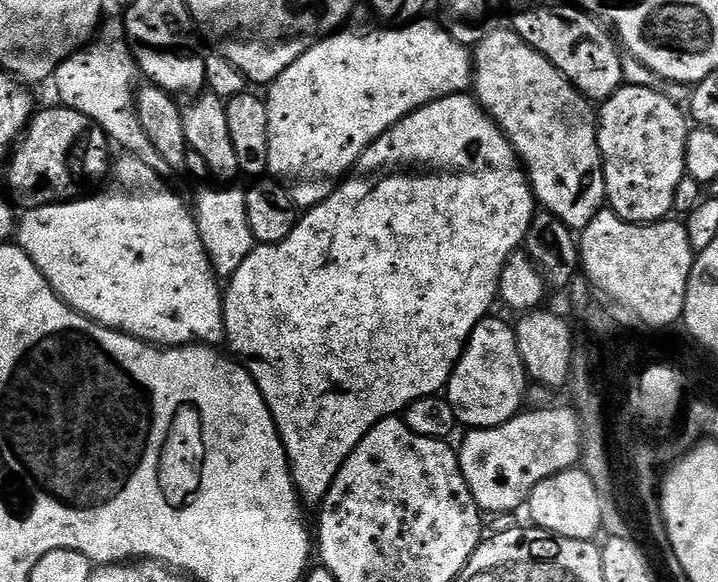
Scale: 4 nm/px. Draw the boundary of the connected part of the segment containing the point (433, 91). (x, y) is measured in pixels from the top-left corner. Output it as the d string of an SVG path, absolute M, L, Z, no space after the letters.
M417 18L403 26L384 26L384 29L376 28L371 32L370 29L341 27L330 36L323 37L316 41L312 47L294 62L294 66L286 66L282 74L273 80L267 89L266 103L268 106L268 125L270 126L270 154L268 155L268 172L271 179L275 180L290 194L290 198L296 203L297 209L307 210L316 204L321 204L329 192L334 187L334 182L348 175L356 167L360 156L371 146L378 137L386 134L386 130L394 127L399 120L406 118L414 110L426 106L435 100L441 100L447 96L464 94L472 87L472 69L474 67L474 56L465 45L459 44L453 36L444 28L443 24L435 19L424 20Z

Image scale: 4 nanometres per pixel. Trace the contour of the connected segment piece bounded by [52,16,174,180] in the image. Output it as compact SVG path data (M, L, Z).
M116 16L100 26L95 39L83 45L69 55L62 63L56 65L52 83L63 107L86 114L103 132L109 141L118 144L127 155L138 158L154 170L163 180L173 177L171 166L163 161L158 150L150 143L150 138L137 120L135 89L140 78L136 60L132 56L124 38L124 22Z

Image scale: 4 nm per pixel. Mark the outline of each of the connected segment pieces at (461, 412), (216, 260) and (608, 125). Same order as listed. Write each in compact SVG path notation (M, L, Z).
M485 318L474 326L446 385L446 398L465 429L497 428L519 416L526 404L530 377L518 354L516 329L504 320Z
M212 186L209 192L200 192L196 196L194 215L202 246L208 255L208 261L217 277L227 278L250 258L253 248L257 247L254 234L250 230L250 221L246 218L246 191L237 186Z
M624 84L598 108L596 137L600 161L604 164L604 194L607 207L618 218L631 224L657 224L673 215L674 190L687 173L686 142L690 120L680 113L681 105L666 98L656 88Z

